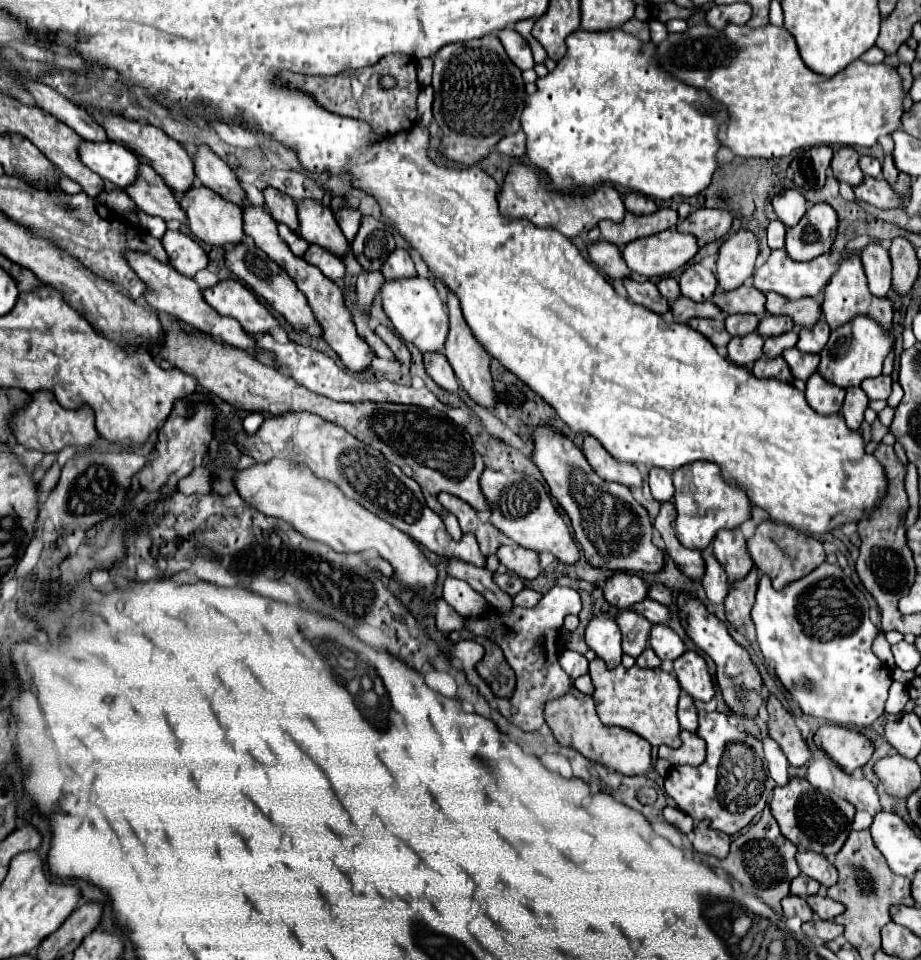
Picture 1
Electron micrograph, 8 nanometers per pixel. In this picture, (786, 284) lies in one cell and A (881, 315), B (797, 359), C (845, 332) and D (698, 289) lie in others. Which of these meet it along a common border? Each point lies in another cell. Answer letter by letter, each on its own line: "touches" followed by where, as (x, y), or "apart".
A: touches (831, 276)
B: apart
C: apart
D: apart

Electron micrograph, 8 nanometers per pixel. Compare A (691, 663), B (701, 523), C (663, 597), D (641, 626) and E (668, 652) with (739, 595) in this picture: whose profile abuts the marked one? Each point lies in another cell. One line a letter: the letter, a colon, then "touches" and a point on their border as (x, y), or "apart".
A: apart
B: apart
C: apart
D: apart
E: apart

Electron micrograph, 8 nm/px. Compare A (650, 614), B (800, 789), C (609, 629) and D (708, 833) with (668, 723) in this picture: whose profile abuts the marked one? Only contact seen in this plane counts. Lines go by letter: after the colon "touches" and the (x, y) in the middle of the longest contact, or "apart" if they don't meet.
A: apart
B: apart
C: touches (606, 663)
D: apart

